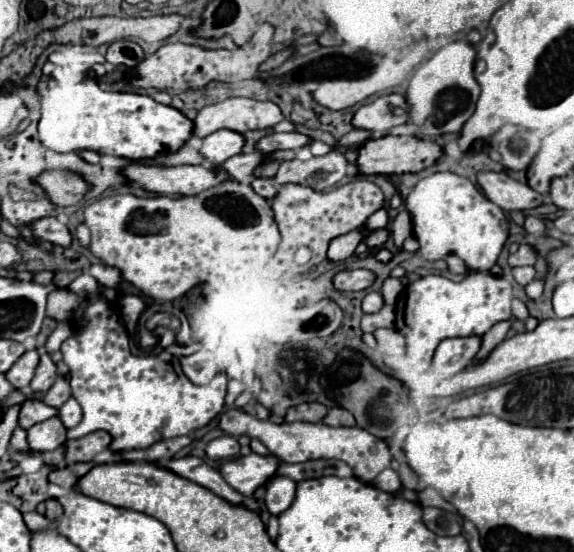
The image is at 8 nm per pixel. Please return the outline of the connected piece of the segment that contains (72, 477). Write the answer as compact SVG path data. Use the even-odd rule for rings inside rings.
M84 462L84 464L70 464L66 468L60 468L60 470L52 470L50 472L50 482L52 484L58 484L62 488L76 488L78 480L88 474L92 468L96 466L96 462Z

